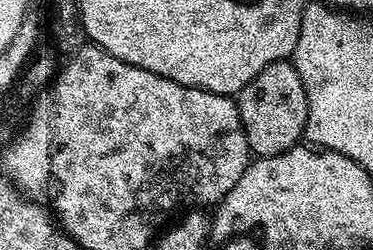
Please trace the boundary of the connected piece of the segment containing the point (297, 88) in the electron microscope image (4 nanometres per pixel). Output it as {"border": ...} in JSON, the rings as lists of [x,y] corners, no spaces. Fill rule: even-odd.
{"border":[[[290,59],[265,66],[239,91],[237,107],[248,149],[256,157],[272,156],[300,143],[307,127],[307,95]]]}

